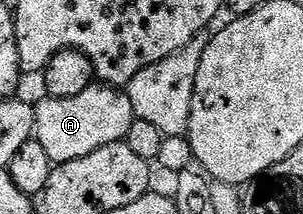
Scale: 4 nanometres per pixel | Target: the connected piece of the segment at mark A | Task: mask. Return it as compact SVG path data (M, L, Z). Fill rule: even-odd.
M94 83L87 91L67 99L46 96L35 105L35 139L55 163L91 155L104 145L124 141L131 123L135 120L128 92L104 83Z

